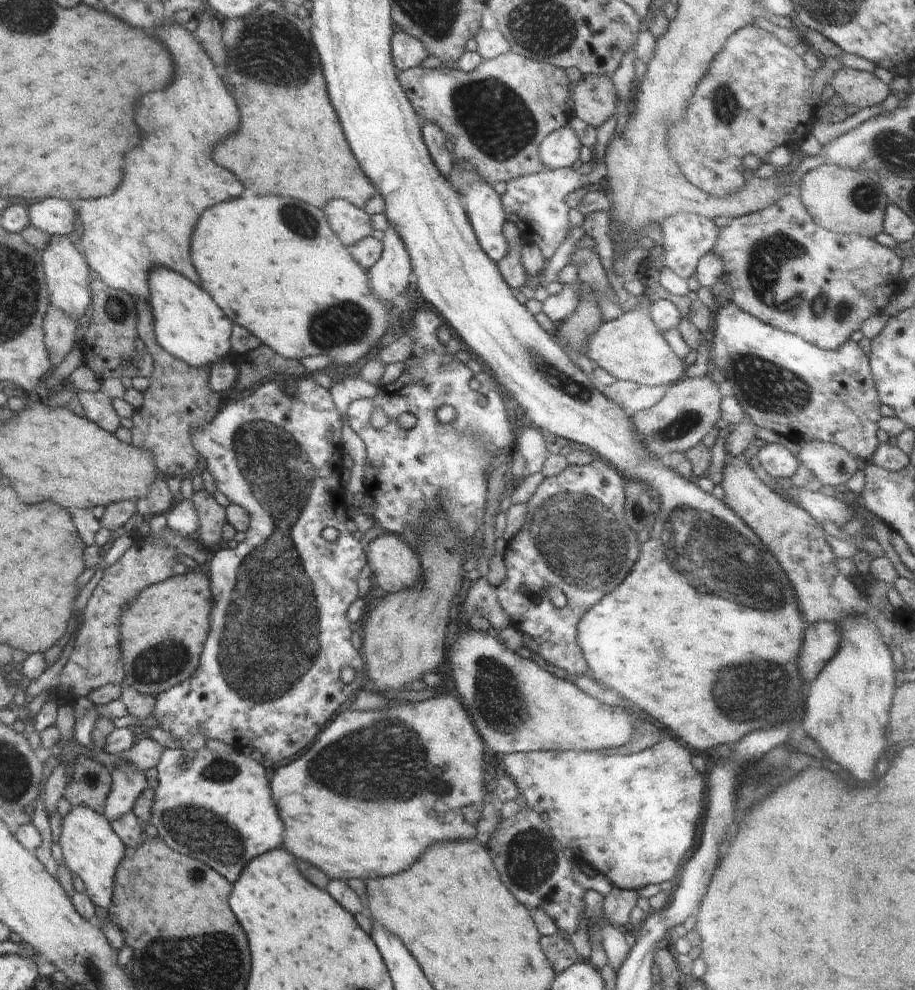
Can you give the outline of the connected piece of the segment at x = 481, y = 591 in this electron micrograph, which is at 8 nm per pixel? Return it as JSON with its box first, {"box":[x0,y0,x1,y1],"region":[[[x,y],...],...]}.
{"box":[461,576,511,631],"region":[[[484,576],[472,581],[463,601],[461,614],[470,622],[474,613],[480,613],[492,626],[492,631],[500,631],[511,624],[498,600],[495,587]]]}

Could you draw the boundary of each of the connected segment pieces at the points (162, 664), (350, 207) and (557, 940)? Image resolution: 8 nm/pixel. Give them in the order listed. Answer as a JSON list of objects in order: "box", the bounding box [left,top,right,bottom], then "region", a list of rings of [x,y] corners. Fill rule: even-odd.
[{"box":[120,569,214,697],"region":[[[191,569],[184,575],[179,574],[170,576],[167,581],[162,581],[150,585],[148,588],[142,590],[142,592],[138,594],[136,598],[134,598],[133,602],[130,602],[130,605],[126,606],[125,612],[120,616],[120,647],[121,653],[124,655],[125,668],[125,680],[123,681],[123,685],[132,686],[132,688],[135,688],[136,690],[138,690],[138,692],[144,694],[148,693],[149,695],[154,695],[156,697],[161,692],[164,692],[174,687],[175,685],[184,682],[184,680],[189,679],[190,676],[194,674],[194,671],[198,668],[200,655],[204,650],[203,644],[210,630],[210,614],[212,606],[214,606],[214,602],[212,602],[212,593],[210,592],[210,581],[205,569]]]},{"box":[324,200,374,247],"region":[[[330,200],[324,206],[324,214],[330,228],[344,246],[350,247],[371,236],[374,231],[370,215],[347,200]]]},{"box":[539,933,580,973],"region":[[[563,933],[543,936],[539,943],[554,972],[561,973],[580,960],[574,945]]]}]

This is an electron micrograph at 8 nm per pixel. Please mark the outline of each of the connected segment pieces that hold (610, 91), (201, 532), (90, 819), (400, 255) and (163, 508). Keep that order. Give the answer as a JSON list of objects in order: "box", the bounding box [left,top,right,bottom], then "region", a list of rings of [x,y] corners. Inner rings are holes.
[{"box":[571,74,617,129],"region":[[[587,74],[575,83],[571,93],[573,116],[598,129],[615,114],[617,93],[611,77],[612,75]]]},{"box":[191,489,227,551],"region":[[[205,489],[194,491],[191,500],[200,520],[194,537],[210,551],[222,539],[223,526],[227,522],[225,508]]]},{"box":[58,806,125,915],"region":[[[74,806],[71,812],[62,816],[61,825],[58,844],[60,844],[67,868],[84,882],[85,893],[90,900],[108,915],[108,910],[113,904],[117,869],[125,858],[122,840],[110,828],[106,816],[100,816],[90,806]]]},{"box":[367,224,412,304],"region":[[[389,224],[381,241],[383,251],[374,266],[367,271],[368,282],[374,296],[378,296],[382,302],[393,304],[392,300],[404,294],[410,286],[412,267],[404,242],[394,224]]]},{"box":[137,472,178,520],"region":[[[158,472],[157,480],[150,486],[149,493],[137,499],[137,512],[140,512],[145,520],[161,513],[168,513],[177,501],[178,496],[172,496],[172,492],[166,484],[167,479]]]}]

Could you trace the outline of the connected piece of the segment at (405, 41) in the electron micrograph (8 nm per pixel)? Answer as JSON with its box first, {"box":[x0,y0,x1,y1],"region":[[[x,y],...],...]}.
{"box":[392,31,430,71],"region":[[[404,31],[395,32],[392,35],[392,60],[397,71],[419,67],[430,54],[424,48],[424,42],[408,36]]]}

